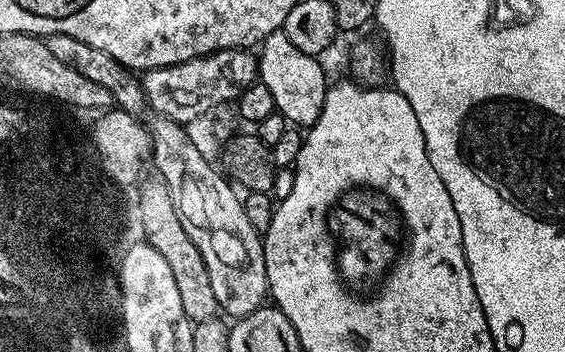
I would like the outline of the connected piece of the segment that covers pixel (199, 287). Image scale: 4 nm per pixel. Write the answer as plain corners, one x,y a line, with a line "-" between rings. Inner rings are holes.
154,172
151,173
151,178
146,176
138,182
136,191
138,191
138,222
142,225
141,237
149,242
152,248
156,248
160,256
164,256
172,277
176,280
176,288
180,292
180,304
184,304
184,312
193,323
215,317
219,307
216,296
212,292
208,269
196,244
188,238
181,224
180,216
172,202
168,182
164,180
164,176

